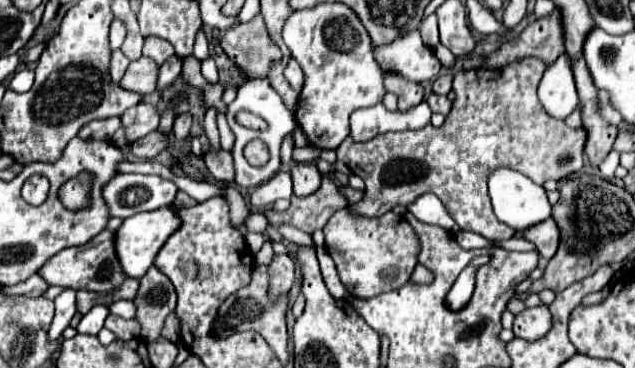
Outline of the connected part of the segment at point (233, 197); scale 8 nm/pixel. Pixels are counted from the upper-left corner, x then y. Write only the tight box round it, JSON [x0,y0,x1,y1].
[226,187,252,227]

